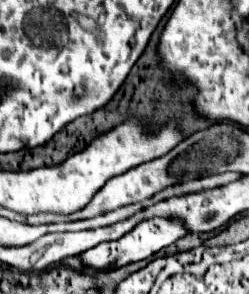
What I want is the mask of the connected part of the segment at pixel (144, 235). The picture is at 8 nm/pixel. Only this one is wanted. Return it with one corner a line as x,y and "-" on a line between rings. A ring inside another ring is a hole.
152,217
146,219
142,223
138,223
130,233
126,233
124,237
116,239
116,241
108,241
108,243
100,243
88,251
84,251
82,263
88,267
98,267
98,269
108,269
108,267
122,267
134,261
142,261
152,257
154,253
158,253
160,249
166,249
168,245
172,245
174,241
178,241
180,237
184,237
188,233
188,229
184,227
184,223
180,219
168,219
168,217

